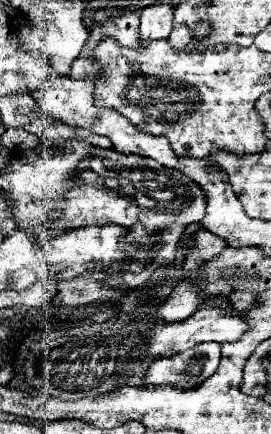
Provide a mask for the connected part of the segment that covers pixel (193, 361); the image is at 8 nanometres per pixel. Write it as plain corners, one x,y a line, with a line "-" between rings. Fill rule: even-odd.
197,345
175,357
161,357
145,373
143,385
173,385
177,389
199,387
211,377
221,359
221,345

